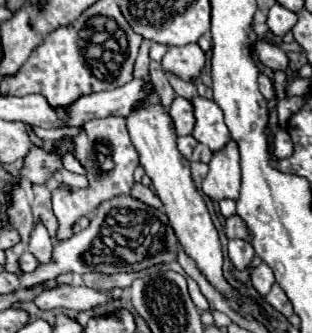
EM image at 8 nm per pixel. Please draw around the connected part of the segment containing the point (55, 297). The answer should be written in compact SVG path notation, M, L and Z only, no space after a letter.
M59 284L53 288L43 290L35 296L35 304L41 310L53 310L53 308L71 308L71 310L91 310L101 304L107 304L109 300L119 300L123 296L123 288L113 290L93 290L87 286L75 286L75 284Z

